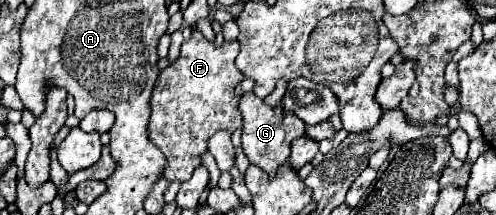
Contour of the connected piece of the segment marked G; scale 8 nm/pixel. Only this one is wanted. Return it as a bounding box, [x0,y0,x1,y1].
[239,92,305,176]

